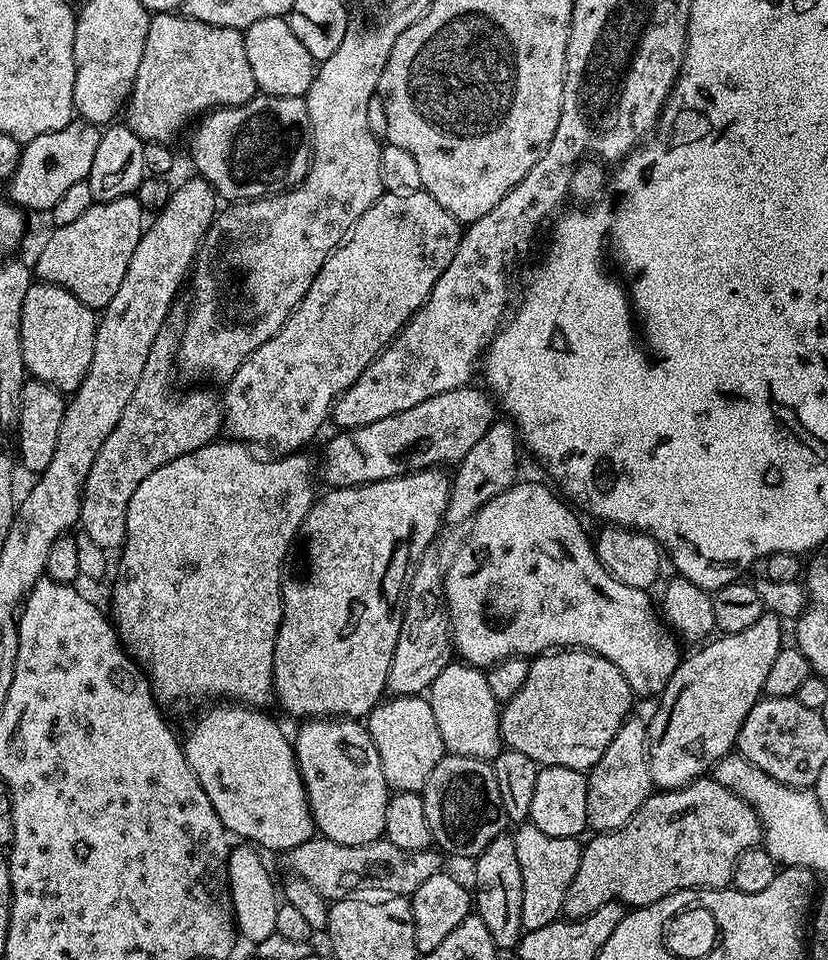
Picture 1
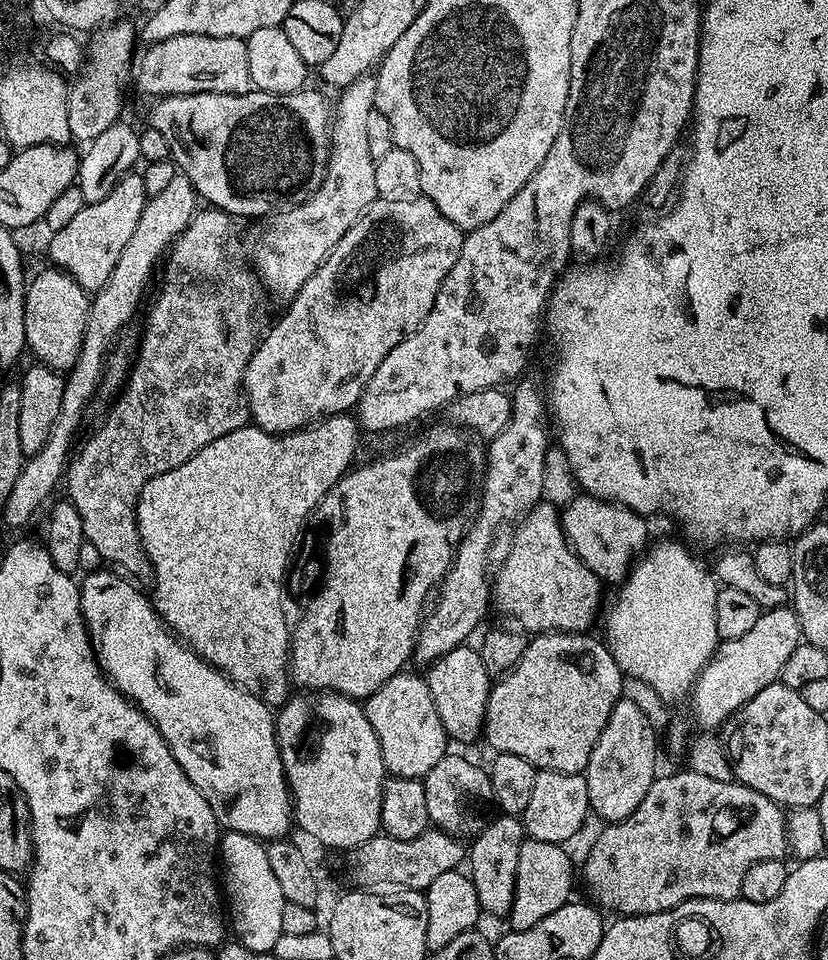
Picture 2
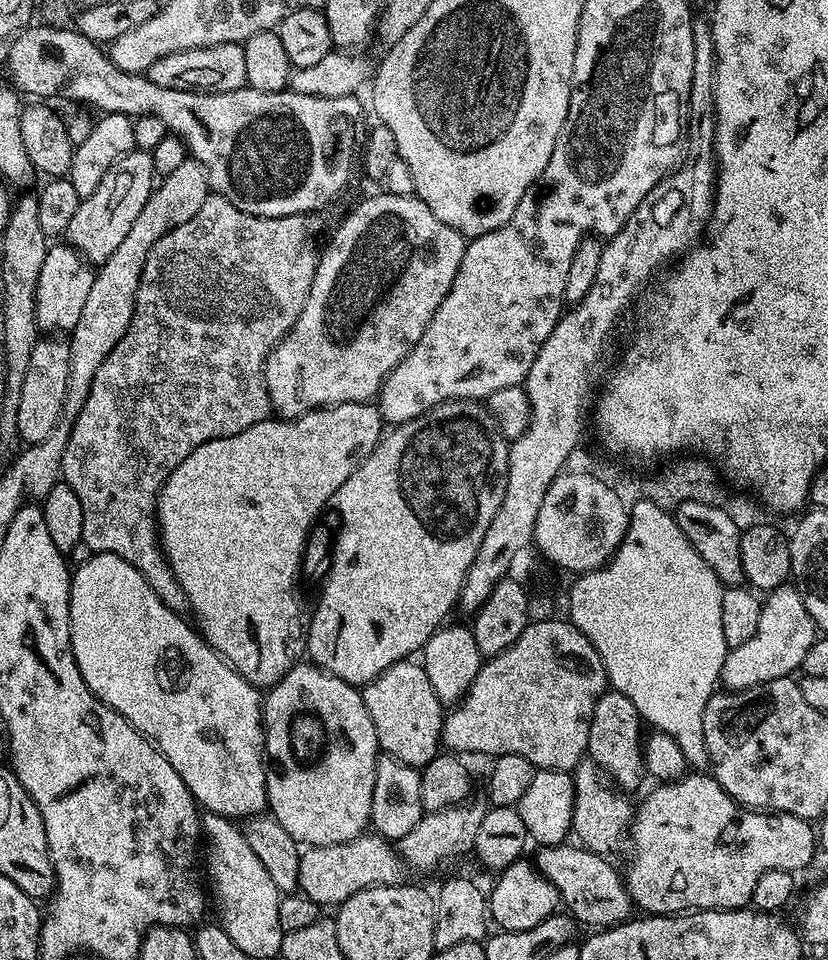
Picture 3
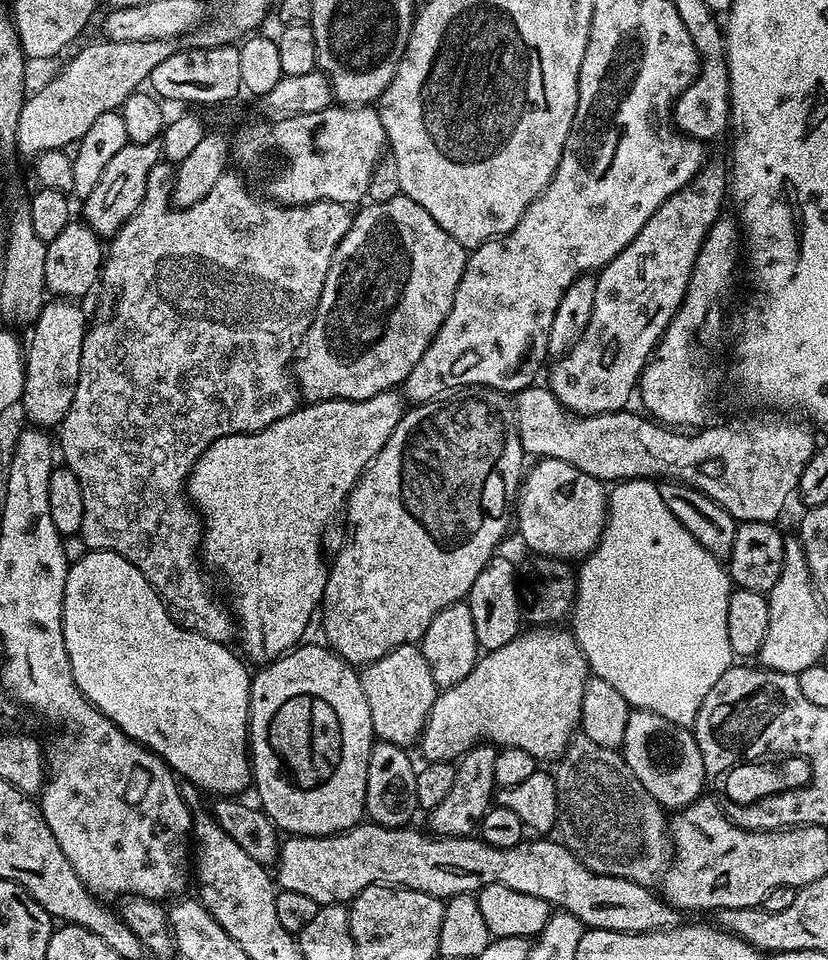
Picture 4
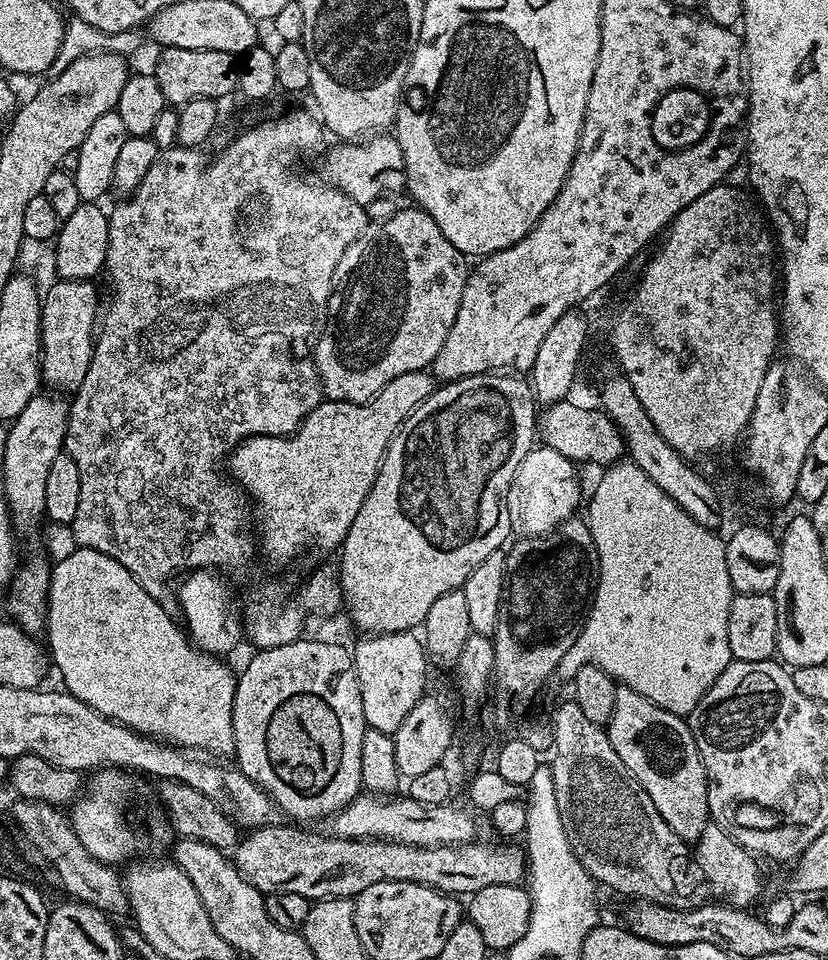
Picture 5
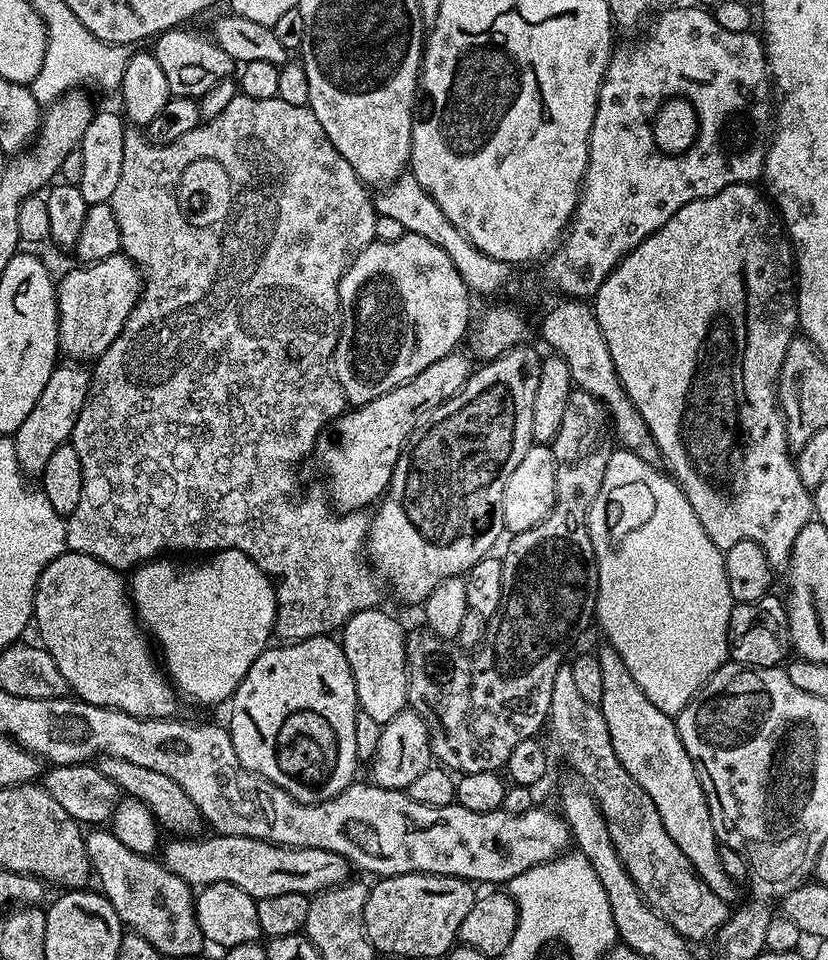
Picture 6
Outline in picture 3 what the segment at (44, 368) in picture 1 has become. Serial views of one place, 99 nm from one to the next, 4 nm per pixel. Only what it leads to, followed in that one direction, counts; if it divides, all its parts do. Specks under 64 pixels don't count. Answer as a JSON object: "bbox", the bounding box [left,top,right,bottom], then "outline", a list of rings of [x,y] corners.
{"bbox":[36,242,96,334],"outline":[[[56,242],[49,247],[46,262],[42,262],[42,271],[38,273],[38,294],[36,295],[36,317],[41,333],[68,334],[74,326],[78,326],[78,318],[90,294],[90,286],[94,286],[96,273],[93,265],[89,264],[76,249],[71,248],[67,242]]]}

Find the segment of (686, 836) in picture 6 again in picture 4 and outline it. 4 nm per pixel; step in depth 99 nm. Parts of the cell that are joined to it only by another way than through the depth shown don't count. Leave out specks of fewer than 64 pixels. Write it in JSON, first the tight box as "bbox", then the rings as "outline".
{"bbox":[622,708,706,810],"outline":[[[637,708],[629,711],[622,755],[630,770],[638,774],[638,782],[650,790],[661,808],[679,810],[701,799],[703,792],[700,791],[706,788],[702,750],[698,750],[698,742],[689,729],[666,722],[662,714],[650,710]]]}

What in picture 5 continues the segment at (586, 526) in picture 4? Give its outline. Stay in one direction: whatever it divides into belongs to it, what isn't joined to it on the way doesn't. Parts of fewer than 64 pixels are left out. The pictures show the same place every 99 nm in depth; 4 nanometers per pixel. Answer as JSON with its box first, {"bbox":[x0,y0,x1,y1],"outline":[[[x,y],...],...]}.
{"bbox":[508,446,580,537],"outline":[[[534,446],[518,462],[518,470],[514,470],[514,478],[508,483],[508,513],[510,526],[517,537],[547,536],[555,533],[562,522],[573,519],[577,515],[576,507],[580,504],[580,480],[576,477],[577,465],[567,460],[558,450],[547,446]]]}

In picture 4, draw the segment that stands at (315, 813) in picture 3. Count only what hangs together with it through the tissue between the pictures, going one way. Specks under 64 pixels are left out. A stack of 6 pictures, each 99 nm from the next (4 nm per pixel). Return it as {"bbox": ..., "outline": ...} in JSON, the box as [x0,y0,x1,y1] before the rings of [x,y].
{"bbox":[248,643,374,836],"outline":[[[301,643],[284,653],[277,660],[263,665],[260,673],[252,676],[250,690],[250,710],[248,711],[248,746],[252,762],[252,784],[256,788],[259,807],[263,808],[281,833],[294,836],[333,836],[336,832],[345,832],[365,819],[364,799],[366,798],[366,766],[370,762],[370,750],[374,743],[372,723],[370,722],[370,706],[366,706],[366,694],[362,690],[360,672],[348,661],[343,660],[337,652],[320,644]]]}

